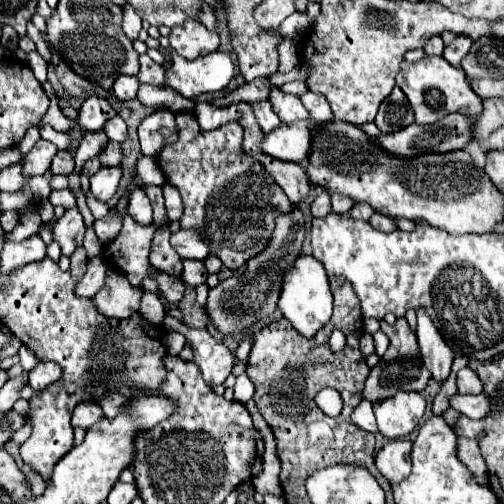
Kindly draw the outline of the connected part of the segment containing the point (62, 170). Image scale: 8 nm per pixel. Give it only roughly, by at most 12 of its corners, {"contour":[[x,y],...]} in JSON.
{"contour":[[57,151],[51,161],[53,175],[69,175],[75,161],[69,151]]}

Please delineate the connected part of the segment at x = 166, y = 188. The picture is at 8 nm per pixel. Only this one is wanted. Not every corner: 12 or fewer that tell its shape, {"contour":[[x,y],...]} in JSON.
{"contour":[[167,182],[162,191],[169,221],[180,219],[183,203]]}

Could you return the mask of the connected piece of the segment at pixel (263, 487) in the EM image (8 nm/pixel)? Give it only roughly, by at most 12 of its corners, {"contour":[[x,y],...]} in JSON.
{"contour":[[253,399],[245,407],[265,446],[263,471],[253,477],[257,493],[281,495],[275,437]]}

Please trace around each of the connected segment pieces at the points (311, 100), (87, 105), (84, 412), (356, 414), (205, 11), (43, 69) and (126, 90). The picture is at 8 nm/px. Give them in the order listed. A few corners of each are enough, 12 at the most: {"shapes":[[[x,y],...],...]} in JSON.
{"shapes":[[[321,93],[300,96],[313,121],[333,119],[331,107]],[[89,97],[79,109],[83,131],[101,131],[117,113],[103,97]],[[81,403],[73,427],[91,429],[105,419],[97,403]],[[367,399],[353,409],[359,429],[377,433],[375,415]],[[205,2],[201,9],[201,23],[216,31],[217,18]],[[37,51],[27,53],[39,83],[47,81],[47,61]],[[121,75],[113,83],[113,95],[119,101],[135,99],[137,79]]]}

